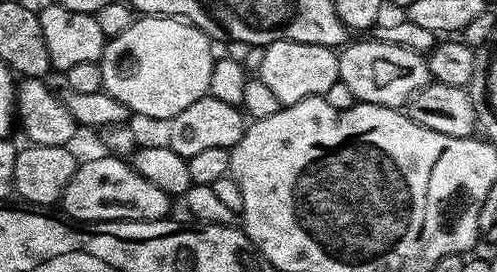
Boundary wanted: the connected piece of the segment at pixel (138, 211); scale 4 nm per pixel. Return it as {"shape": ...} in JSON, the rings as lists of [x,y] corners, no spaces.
{"shape":[[[108,156],[109,158],[89,158],[80,163],[71,176],[70,183],[61,194],[59,203],[60,209],[72,221],[75,222],[158,222],[161,218],[169,218],[169,202],[171,196],[163,192],[163,188],[158,188],[156,184],[151,184],[144,176],[139,176],[135,168],[124,157]]]}

